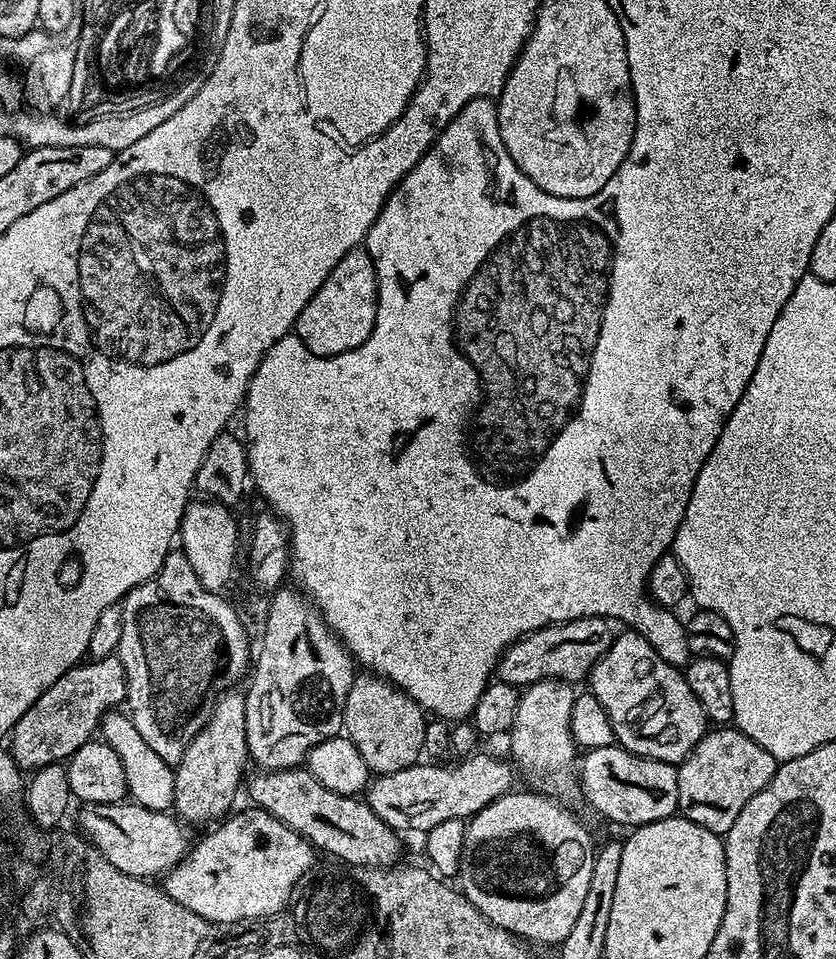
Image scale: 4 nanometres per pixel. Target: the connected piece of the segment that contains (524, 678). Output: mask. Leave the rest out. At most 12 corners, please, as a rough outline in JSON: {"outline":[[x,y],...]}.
{"outline":[[602,616],[539,628],[495,675],[521,690],[591,677],[614,632]]}

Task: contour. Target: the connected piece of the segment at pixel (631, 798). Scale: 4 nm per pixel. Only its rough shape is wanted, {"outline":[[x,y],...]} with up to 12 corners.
{"outline":[[616,744],[578,760],[578,788],[616,824],[678,812],[677,765]]}

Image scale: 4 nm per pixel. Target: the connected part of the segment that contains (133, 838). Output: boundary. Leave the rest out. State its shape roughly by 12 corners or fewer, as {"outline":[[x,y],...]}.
{"outline":[[135,802],[84,804],[87,843],[122,874],[159,877],[185,825]]}

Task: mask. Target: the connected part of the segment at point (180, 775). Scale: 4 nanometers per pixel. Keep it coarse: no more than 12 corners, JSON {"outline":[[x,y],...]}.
{"outline":[[228,690],[175,765],[175,815],[233,811],[249,764],[244,696]]}

